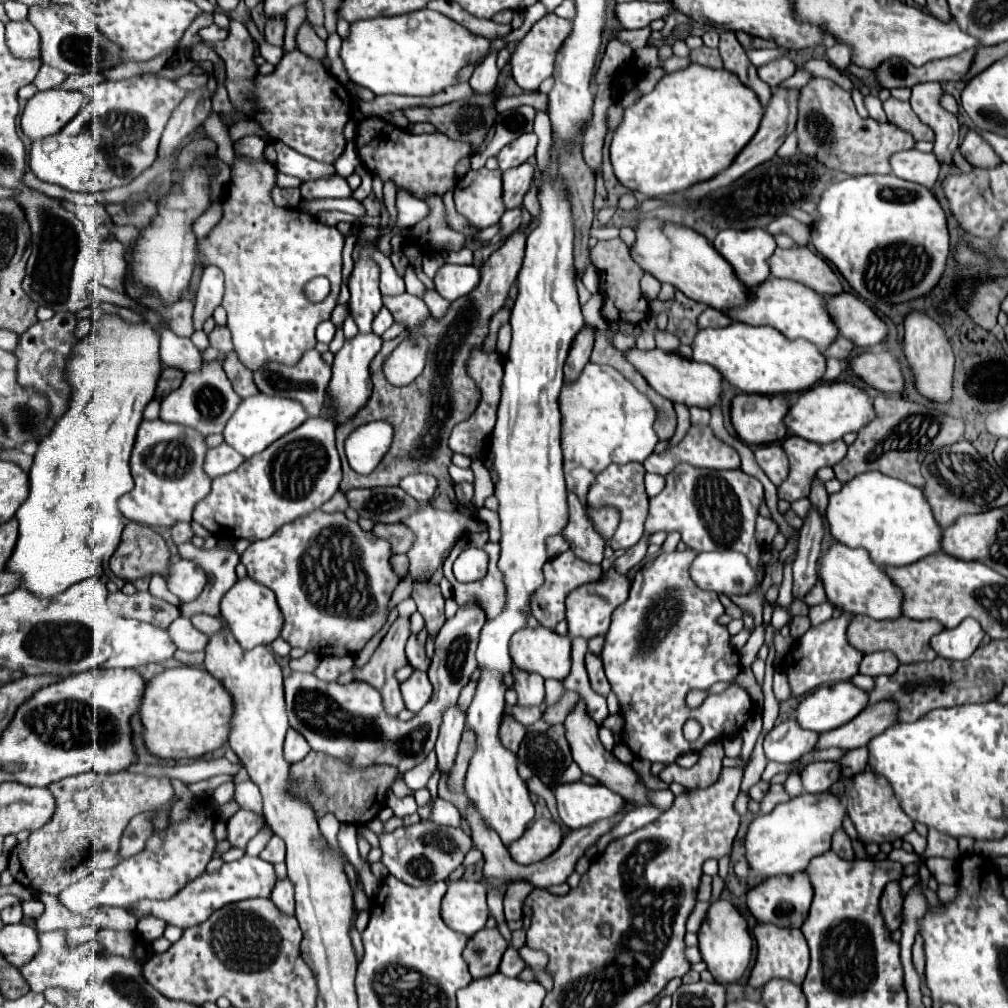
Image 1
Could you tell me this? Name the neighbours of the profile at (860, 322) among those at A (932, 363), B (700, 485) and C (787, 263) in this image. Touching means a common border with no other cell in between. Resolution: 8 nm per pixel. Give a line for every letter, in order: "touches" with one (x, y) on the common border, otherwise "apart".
A: apart
B: apart
C: touches (834, 294)

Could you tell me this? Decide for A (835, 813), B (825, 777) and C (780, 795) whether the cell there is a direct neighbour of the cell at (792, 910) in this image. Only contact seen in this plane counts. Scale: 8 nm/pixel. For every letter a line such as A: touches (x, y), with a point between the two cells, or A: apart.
A: touches (783, 874)
B: apart
C: apart

